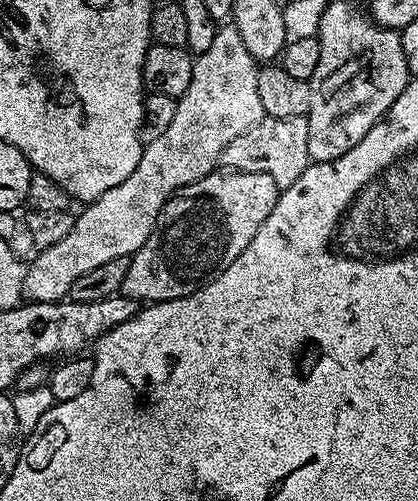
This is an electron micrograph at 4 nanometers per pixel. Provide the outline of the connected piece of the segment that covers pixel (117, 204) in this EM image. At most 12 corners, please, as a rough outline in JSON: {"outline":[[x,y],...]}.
{"outline":[[235,26],[195,57],[170,130],[39,249],[29,301],[131,257],[165,202],[265,119]]}

